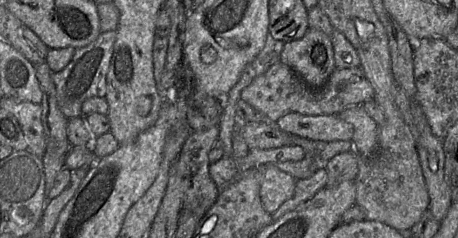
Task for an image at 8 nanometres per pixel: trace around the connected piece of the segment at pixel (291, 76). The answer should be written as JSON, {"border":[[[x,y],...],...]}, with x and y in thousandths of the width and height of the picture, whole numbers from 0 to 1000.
{"border":[[[614,256],[594,273],[579,307],[561,319],[526,382],[526,420],[605,508],[627,475],[659,483],[740,479],[755,454],[788,445],[817,412],[817,378],[788,282],[731,290],[714,345],[694,374],[677,366],[633,282]]]}

